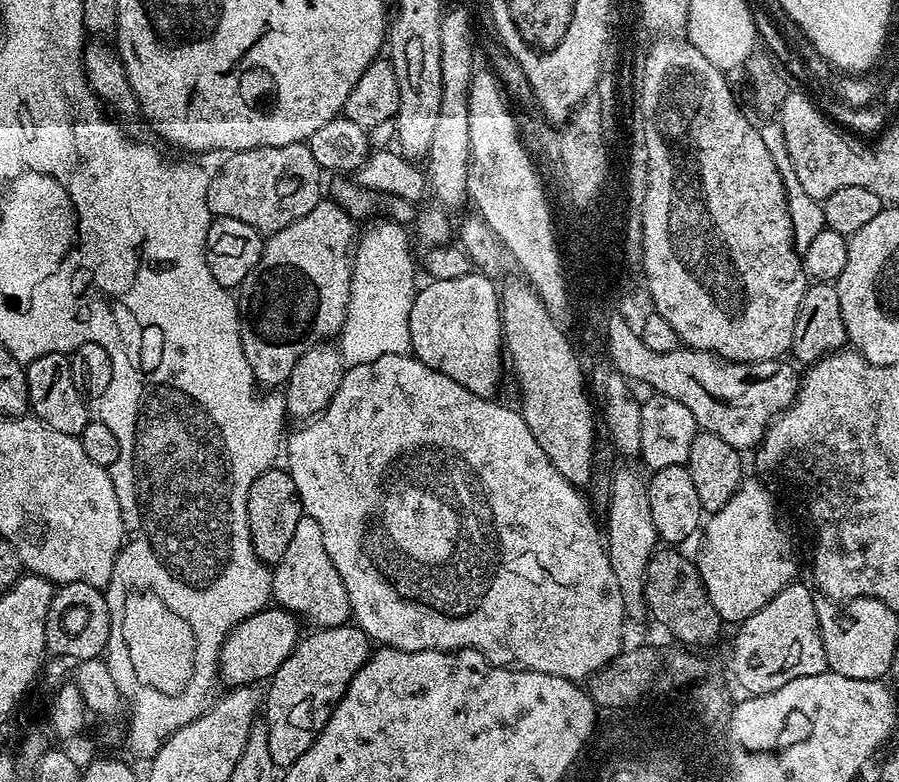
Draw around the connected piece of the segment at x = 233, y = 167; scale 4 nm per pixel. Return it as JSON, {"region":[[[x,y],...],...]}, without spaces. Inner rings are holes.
{"region":[[[307,143],[251,148],[225,155],[223,160],[224,165],[214,172],[208,182],[208,209],[211,210],[213,217],[238,218],[238,222],[254,226],[254,230],[258,230],[261,234],[271,234],[290,226],[290,222],[310,214],[310,210],[314,210],[314,206],[318,206],[321,202],[322,170],[318,162],[314,162],[314,154],[310,154]]]}

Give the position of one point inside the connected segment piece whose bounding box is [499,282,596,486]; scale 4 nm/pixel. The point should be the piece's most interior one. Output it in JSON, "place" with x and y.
{"place":[553,402]}

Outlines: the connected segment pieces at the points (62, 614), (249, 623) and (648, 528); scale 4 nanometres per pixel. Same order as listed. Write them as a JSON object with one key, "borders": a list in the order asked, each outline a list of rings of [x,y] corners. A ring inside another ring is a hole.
{"borders":[[[[88,583],[61,585],[53,595],[47,614],[45,649],[52,655],[72,658],[74,662],[97,659],[108,646],[109,606],[104,592]]],[[[269,606],[244,619],[232,628],[220,647],[218,674],[221,681],[225,681],[227,687],[233,688],[259,683],[260,678],[271,679],[278,666],[282,666],[282,662],[286,662],[286,658],[290,658],[290,654],[296,649],[296,642],[302,636],[299,627],[301,628],[301,625],[297,617],[279,606]]],[[[620,468],[612,476],[612,501],[608,504],[606,547],[614,578],[618,578],[618,590],[622,590],[624,611],[633,621],[643,621],[646,616],[644,582],[647,578],[648,563],[658,548],[658,537],[654,530],[654,518],[650,518],[645,477],[640,477],[628,468]]]]}

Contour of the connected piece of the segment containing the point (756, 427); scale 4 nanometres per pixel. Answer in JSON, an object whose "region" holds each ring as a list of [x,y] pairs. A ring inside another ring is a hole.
{"region":[[[618,319],[612,320],[610,345],[607,357],[612,360],[611,365],[615,371],[628,380],[643,381],[659,395],[677,399],[694,415],[696,425],[701,431],[717,435],[718,438],[741,452],[759,447],[768,427],[777,416],[783,415],[791,407],[799,388],[799,371],[789,361],[767,360],[762,363],[744,364],[736,361],[722,361],[711,352],[689,348],[677,348],[668,353],[658,353],[643,345],[629,325],[621,323]]]}

